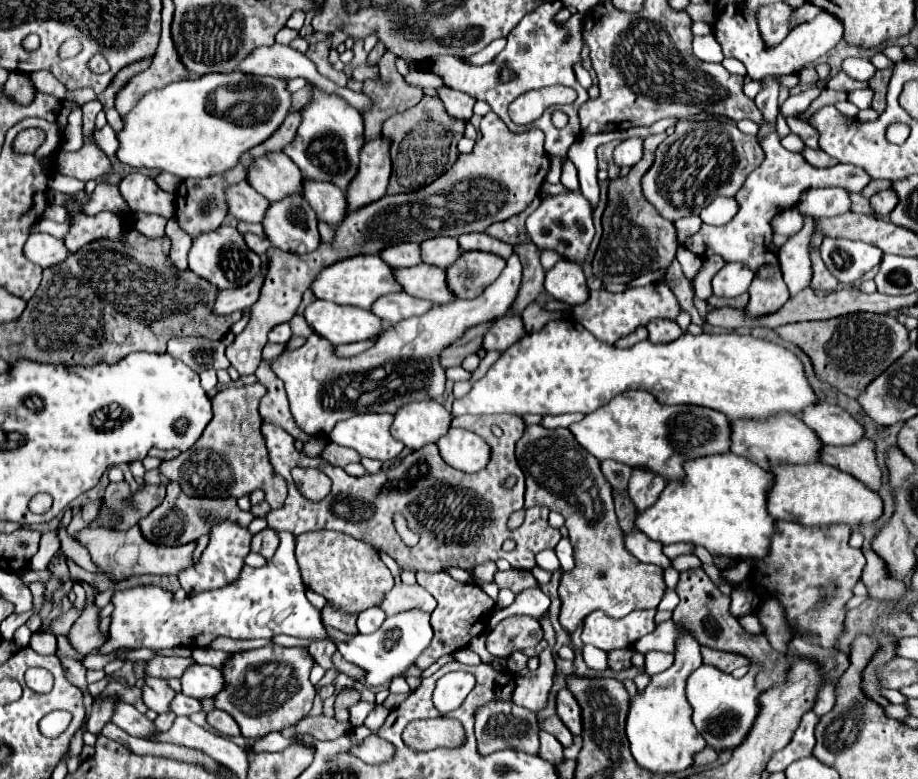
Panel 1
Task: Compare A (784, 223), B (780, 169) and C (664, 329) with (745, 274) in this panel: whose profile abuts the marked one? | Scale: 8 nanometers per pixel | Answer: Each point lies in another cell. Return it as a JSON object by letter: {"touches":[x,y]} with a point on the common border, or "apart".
{"A":"apart","B":{"touches":[743,263]},"C":"apart"}

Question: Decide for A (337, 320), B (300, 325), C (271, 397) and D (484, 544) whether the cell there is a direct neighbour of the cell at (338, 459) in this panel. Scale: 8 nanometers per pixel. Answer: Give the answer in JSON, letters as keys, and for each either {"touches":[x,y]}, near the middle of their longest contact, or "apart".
{"A":"apart","B":"apart","C":"apart","D":{"touches":[330,463]}}

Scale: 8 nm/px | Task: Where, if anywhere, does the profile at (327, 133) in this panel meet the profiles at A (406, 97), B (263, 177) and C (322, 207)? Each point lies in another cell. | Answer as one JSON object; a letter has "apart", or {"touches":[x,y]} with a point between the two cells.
{"A":{"touches":[363,126]},"B":{"touches":[293,162]},"C":{"touches":[324,181]}}

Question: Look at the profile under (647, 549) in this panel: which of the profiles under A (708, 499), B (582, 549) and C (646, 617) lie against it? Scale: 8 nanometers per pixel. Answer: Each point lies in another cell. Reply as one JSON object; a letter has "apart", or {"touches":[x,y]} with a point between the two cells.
{"A":{"touches":[648,537]},"B":{"touches":[634,556]},"C":"apart"}

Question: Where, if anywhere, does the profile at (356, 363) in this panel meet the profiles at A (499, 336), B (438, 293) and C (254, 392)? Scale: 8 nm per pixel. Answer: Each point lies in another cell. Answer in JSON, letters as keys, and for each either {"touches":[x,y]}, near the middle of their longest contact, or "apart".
{"A":{"touches":[499,316]},"B":{"touches":[445,302]},"C":"apart"}

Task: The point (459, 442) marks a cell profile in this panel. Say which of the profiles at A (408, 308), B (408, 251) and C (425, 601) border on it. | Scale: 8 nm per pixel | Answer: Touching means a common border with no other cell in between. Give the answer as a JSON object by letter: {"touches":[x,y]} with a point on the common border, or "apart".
{"A":"apart","B":"apart","C":"apart"}

